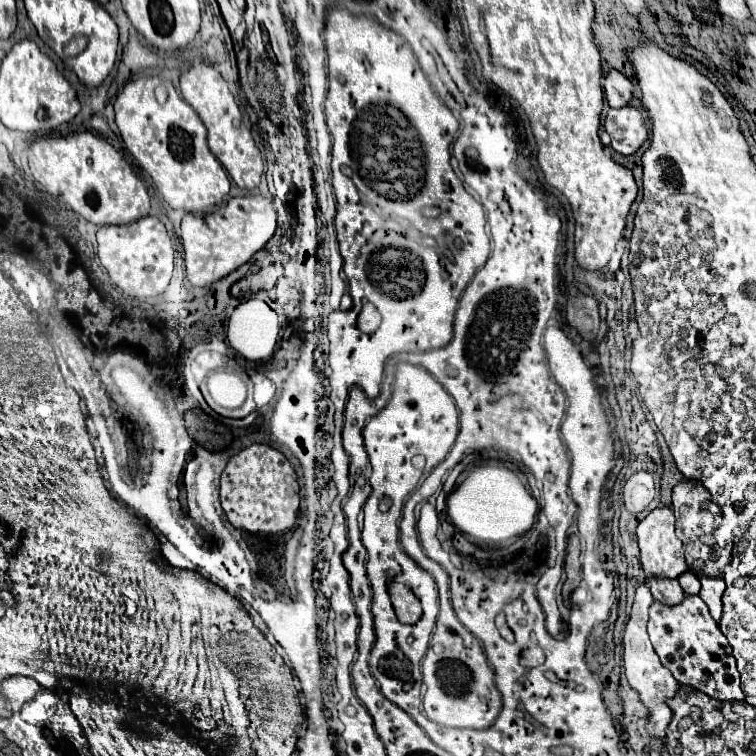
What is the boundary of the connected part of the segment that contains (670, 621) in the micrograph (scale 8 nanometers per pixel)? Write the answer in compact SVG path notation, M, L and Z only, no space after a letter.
M686 595L686 599L676 607L654 601L650 607L648 637L660 657L660 663L674 675L678 683L690 685L710 695L712 699L744 701L744 693L740 689L740 673L736 669L736 659L732 657L732 647L720 633L718 623L712 619L706 603L700 597Z

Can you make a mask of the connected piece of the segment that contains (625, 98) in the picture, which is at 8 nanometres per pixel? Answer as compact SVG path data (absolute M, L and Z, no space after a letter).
M616 69L608 71L608 75L604 77L604 95L606 95L606 101L612 109L620 109L620 107L630 105L632 93L634 93L632 79L628 79L626 75L622 75Z

